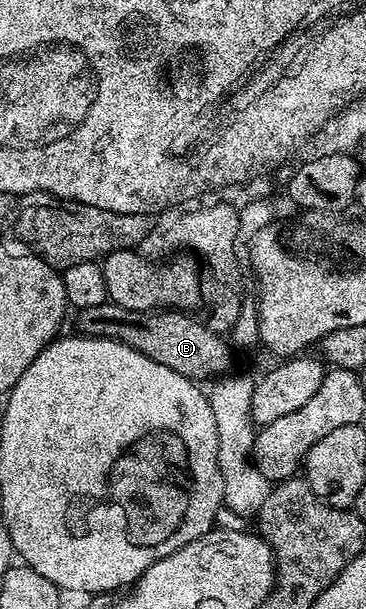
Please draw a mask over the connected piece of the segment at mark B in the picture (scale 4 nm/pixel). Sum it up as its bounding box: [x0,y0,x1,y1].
[76,303,234,383]

